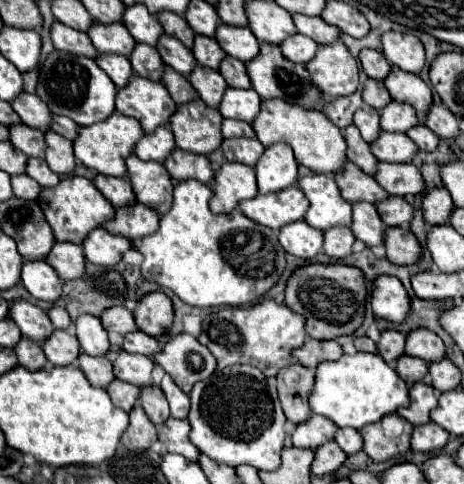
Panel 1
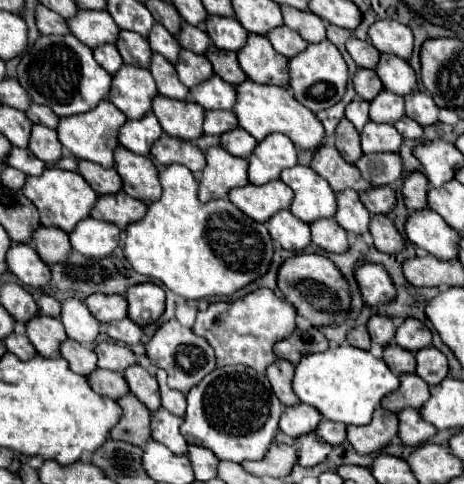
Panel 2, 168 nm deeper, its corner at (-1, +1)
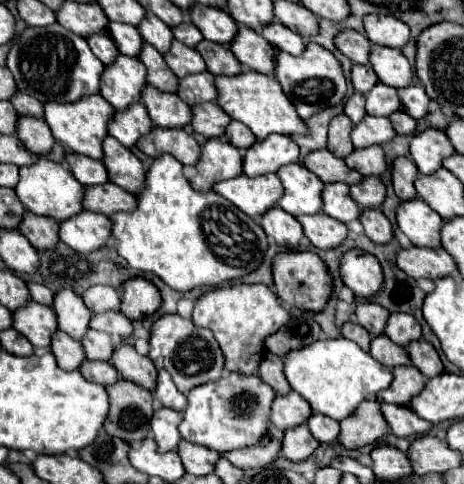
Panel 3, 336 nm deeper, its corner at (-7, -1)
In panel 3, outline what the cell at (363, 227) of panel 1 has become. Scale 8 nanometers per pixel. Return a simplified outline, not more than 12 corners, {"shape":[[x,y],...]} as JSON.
{"shape":[[346,184],[324,186],[322,212],[348,224],[362,208]]}

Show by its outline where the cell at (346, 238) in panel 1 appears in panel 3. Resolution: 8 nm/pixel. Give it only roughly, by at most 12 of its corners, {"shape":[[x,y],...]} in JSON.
{"shape":[[300,216],[306,238],[322,250],[344,244],[348,230],[334,218]]}

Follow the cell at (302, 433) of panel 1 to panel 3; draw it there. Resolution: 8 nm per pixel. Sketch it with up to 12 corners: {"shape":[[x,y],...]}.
{"shape":[[290,392],[276,396],[272,424],[280,430],[308,422],[312,408]]}

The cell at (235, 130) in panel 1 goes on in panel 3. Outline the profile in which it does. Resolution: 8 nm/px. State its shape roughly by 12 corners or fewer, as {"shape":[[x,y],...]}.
{"shape":[[216,102],[198,104],[192,130],[222,136],[230,116]]}

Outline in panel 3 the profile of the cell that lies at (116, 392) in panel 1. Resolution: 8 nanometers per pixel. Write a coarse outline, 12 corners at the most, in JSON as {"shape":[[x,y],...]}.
{"shape":[[90,362],[80,366],[88,382],[112,386],[118,372],[110,362]]}

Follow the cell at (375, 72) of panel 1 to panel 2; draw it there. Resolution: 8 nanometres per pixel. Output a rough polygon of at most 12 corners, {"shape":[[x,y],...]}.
{"shape":[[348,40],[346,50],[360,68],[374,68],[380,52],[370,42]]}

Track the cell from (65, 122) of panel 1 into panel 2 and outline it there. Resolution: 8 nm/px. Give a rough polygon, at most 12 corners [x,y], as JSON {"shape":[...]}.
{"shape":[[30,102],[26,116],[34,124],[56,128],[58,116]]}

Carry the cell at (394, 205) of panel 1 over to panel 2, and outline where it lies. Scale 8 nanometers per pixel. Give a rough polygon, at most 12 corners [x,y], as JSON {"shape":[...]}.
{"shape":[[388,186],[360,192],[370,214],[388,214],[396,194]]}

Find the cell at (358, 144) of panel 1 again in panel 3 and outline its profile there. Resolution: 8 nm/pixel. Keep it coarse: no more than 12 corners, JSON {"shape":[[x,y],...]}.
{"shape":[[332,118],[328,150],[336,158],[352,154],[352,120]]}

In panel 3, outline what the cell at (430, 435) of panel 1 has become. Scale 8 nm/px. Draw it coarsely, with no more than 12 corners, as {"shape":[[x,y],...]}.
{"shape":[[382,404],[382,414],[398,438],[426,436],[430,422],[408,406]]}

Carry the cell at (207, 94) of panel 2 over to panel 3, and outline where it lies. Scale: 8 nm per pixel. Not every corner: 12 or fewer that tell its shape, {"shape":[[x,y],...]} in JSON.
{"shape":[[190,74],[178,96],[190,104],[216,102],[216,76]]}

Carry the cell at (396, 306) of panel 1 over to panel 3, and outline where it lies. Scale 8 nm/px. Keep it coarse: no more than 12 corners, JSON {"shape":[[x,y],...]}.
{"shape":[[360,248],[344,254],[340,276],[358,298],[384,288],[378,258]]}

